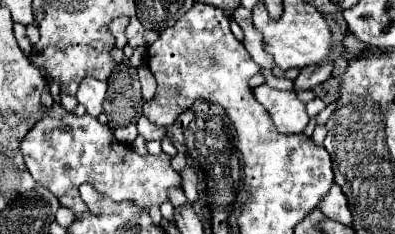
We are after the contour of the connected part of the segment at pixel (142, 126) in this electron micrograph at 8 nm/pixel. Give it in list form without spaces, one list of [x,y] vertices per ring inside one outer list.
[[[141,117],[139,123],[137,123],[137,127],[139,127],[139,135],[145,137],[147,141],[151,141],[151,139],[163,139],[165,137],[165,129],[153,125],[147,117]]]

